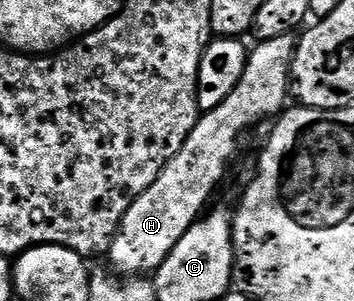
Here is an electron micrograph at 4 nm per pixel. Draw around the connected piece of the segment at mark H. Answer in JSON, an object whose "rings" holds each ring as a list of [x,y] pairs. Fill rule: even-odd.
{"rings":[[[292,35],[257,42],[257,47],[249,50],[248,64],[234,93],[230,93],[222,105],[201,114],[190,137],[186,137],[180,152],[162,169],[154,185],[150,185],[150,189],[146,189],[146,193],[142,193],[142,197],[126,209],[126,217],[122,217],[107,254],[121,276],[144,277],[160,268],[162,261],[170,257],[174,245],[178,245],[197,219],[205,214],[209,206],[208,198],[223,179],[240,134],[247,127],[263,119],[271,120],[285,110],[289,102],[287,99],[290,99],[290,76],[296,44],[297,40]]]}

